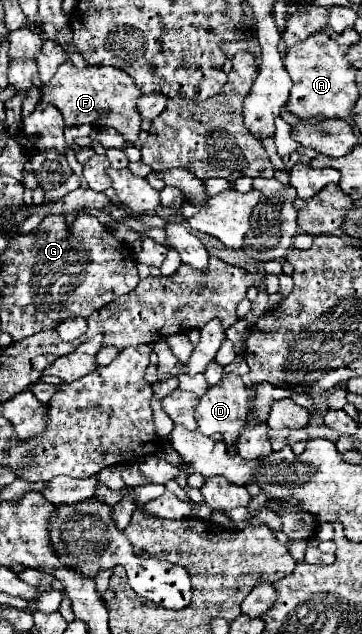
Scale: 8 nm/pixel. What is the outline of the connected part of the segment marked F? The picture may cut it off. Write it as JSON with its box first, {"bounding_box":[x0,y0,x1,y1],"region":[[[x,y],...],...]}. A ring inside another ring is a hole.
{"bounding_box":[40,61,140,143],"region":[[[64,61],[54,77],[42,83],[40,101],[54,105],[62,117],[66,127],[76,125],[98,125],[98,127],[112,127],[116,129],[126,143],[136,143],[140,133],[140,115],[136,111],[136,99],[140,97],[140,89],[124,71],[116,71],[110,75],[110,67],[102,69],[74,69],[74,65]]]}

